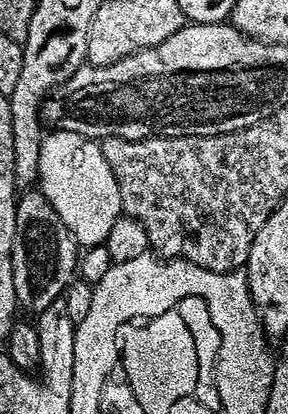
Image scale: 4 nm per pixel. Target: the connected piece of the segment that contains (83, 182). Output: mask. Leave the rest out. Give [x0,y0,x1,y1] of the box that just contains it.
[37,129,122,247]

